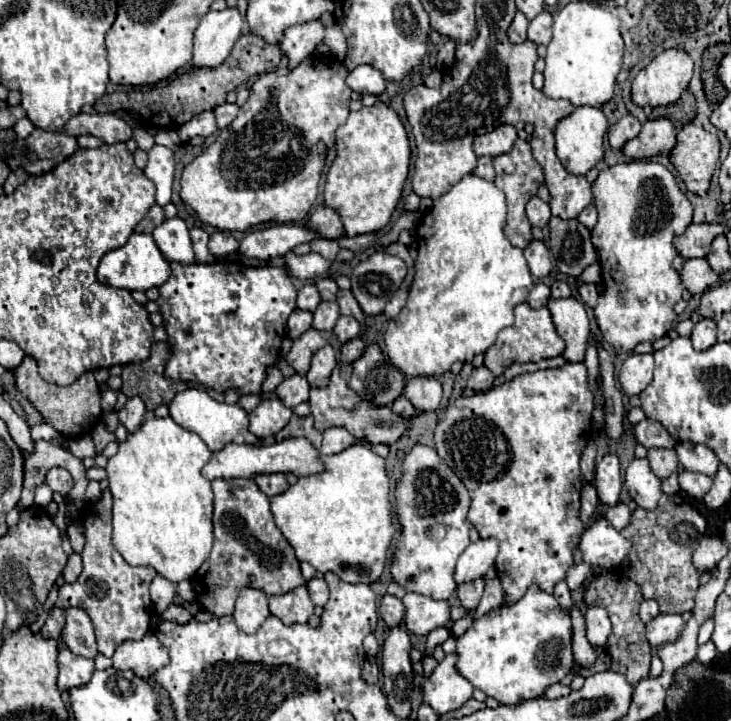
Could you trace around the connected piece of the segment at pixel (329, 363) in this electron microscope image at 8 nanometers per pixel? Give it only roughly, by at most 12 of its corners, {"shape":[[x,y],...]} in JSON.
{"shape":[[330,345],[316,351],[310,371],[310,387],[326,387],[336,355]]}

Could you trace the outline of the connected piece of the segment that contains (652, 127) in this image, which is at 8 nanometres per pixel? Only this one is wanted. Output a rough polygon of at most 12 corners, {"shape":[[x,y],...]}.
{"shape":[[668,119],[644,123],[622,147],[628,159],[650,159],[676,145]]}

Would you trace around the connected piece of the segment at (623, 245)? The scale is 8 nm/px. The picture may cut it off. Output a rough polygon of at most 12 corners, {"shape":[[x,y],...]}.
{"shape":[[656,161],[602,169],[592,231],[602,337],[626,353],[676,321],[672,241],[692,203]]}

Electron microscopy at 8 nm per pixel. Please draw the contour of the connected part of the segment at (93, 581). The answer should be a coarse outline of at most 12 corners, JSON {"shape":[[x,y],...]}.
{"shape":[[112,493],[82,515],[84,569],[56,607],[80,607],[106,657],[150,631],[152,567],[112,545]]}

